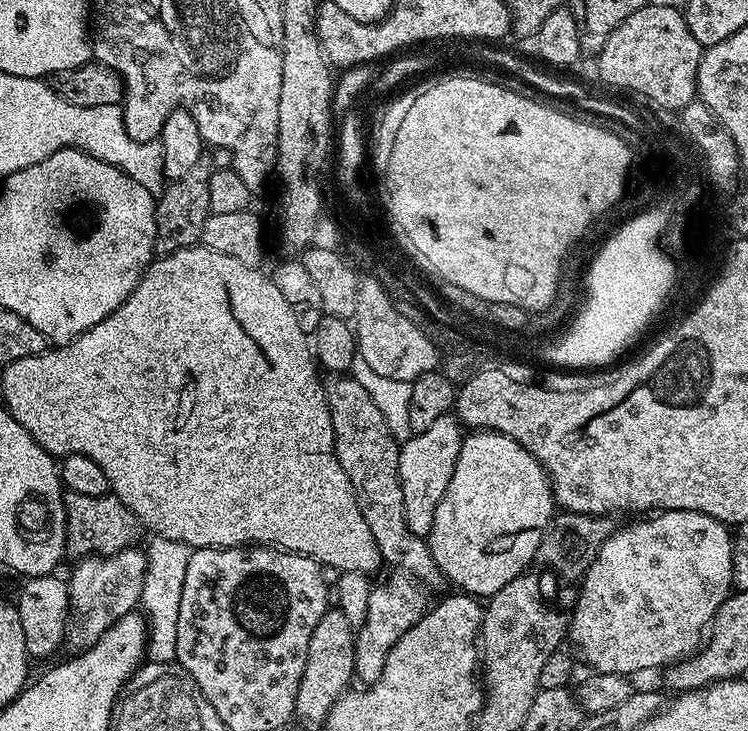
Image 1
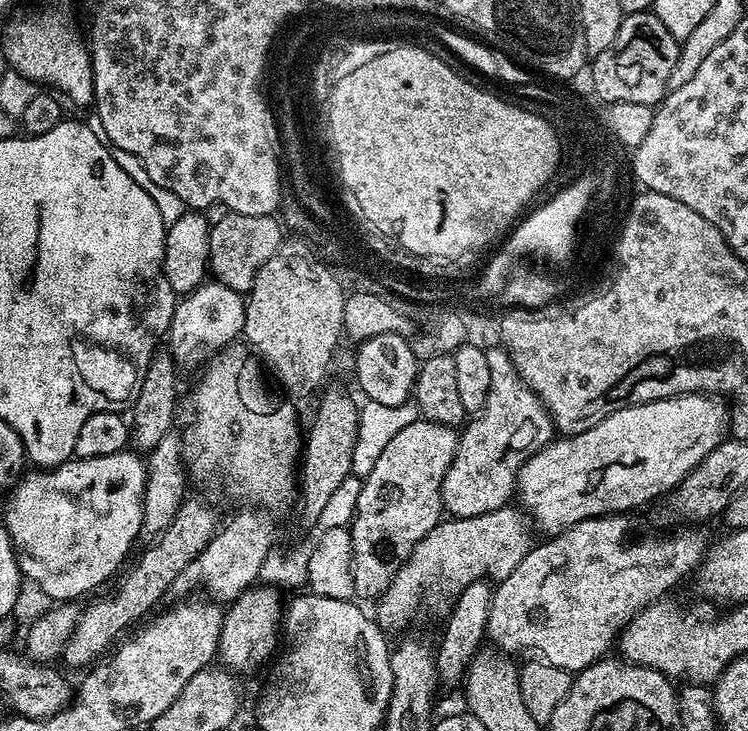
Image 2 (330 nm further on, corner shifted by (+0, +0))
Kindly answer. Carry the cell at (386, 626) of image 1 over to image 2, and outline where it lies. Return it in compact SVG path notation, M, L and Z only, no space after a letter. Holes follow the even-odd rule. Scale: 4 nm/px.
M514 506L490 510L490 514L478 514L474 518L441 519L434 530L414 546L408 561L398 574L394 574L390 586L379 597L374 616L381 629L391 633L406 627L427 600L436 600L439 596L455 598L466 586L479 580L505 580L533 547L534 539L528 533L527 523L525 513Z

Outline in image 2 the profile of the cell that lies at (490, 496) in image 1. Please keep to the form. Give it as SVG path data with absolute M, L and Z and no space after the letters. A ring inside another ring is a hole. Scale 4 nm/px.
M687 392L681 396L671 396L661 400L648 400L645 404L632 404L629 408L620 408L617 412L611 412L606 418L597 420L591 426L585 427L577 436L564 436L563 438L553 439L552 443L548 444L545 448L540 448L537 452L531 453L522 467L520 467L520 478L518 481L519 507L526 510L527 515L531 517L534 524L534 519L536 519L536 524L542 531L548 532L544 534L564 532L570 526L590 518L631 513L631 508L640 508L643 504L650 503L651 500L657 499L656 501L659 501L661 498L667 497L673 488L680 485L682 478L686 478L686 474L690 474L690 470L694 470L694 466L698 466L698 462L702 462L702 458L706 458L706 454L710 454L710 450L714 450L723 442L729 428L730 412L726 407L725 401L717 398L715 395L702 392Z

